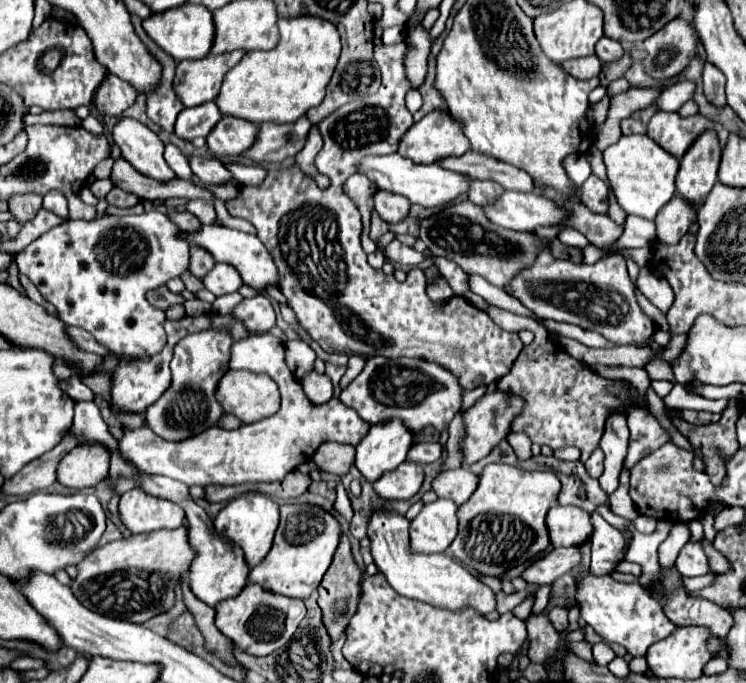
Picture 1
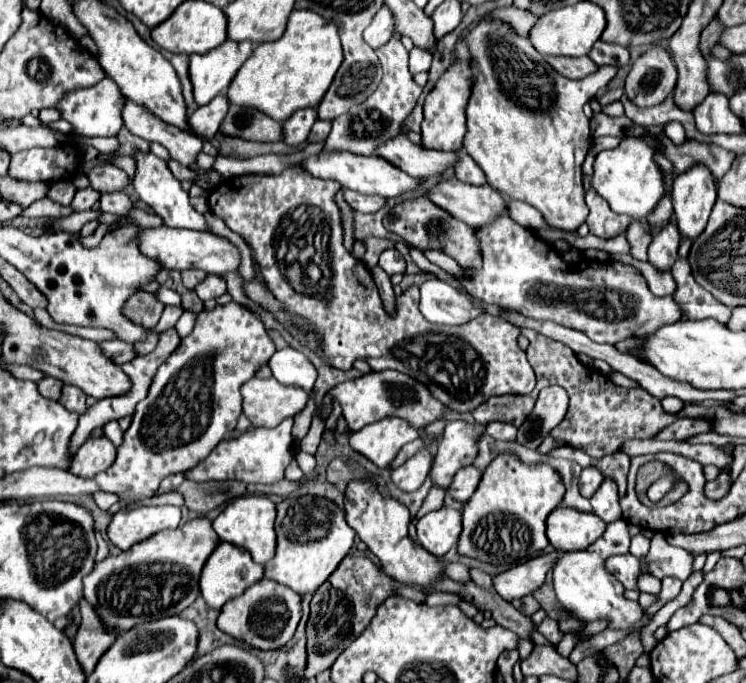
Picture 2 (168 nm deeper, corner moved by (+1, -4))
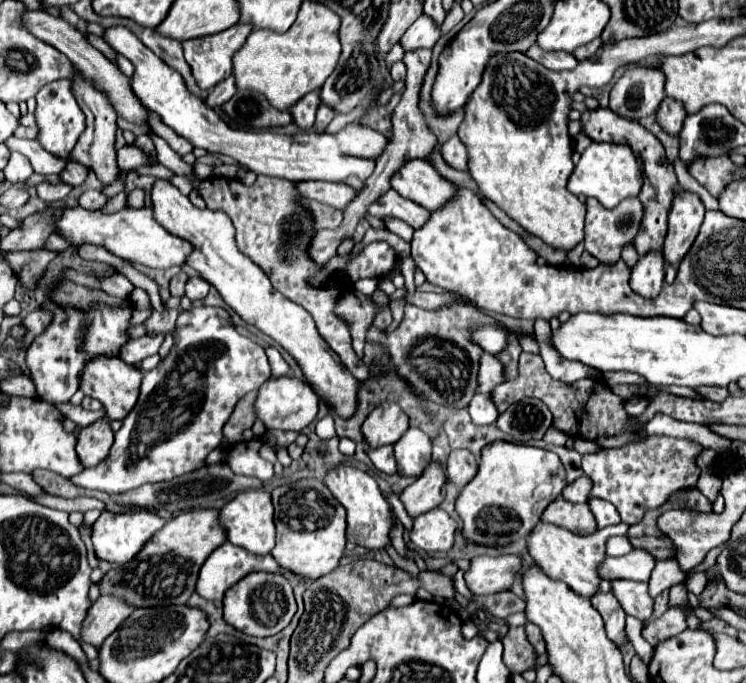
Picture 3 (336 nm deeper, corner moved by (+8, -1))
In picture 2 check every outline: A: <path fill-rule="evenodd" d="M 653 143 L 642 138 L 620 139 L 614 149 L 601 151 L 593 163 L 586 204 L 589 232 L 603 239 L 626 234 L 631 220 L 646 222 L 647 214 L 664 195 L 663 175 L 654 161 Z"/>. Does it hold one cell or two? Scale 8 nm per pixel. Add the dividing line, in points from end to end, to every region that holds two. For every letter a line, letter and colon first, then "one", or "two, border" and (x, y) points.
A: two, border (589, 189), (594, 190), (601, 196), (615, 212), (626, 214), (631, 219)

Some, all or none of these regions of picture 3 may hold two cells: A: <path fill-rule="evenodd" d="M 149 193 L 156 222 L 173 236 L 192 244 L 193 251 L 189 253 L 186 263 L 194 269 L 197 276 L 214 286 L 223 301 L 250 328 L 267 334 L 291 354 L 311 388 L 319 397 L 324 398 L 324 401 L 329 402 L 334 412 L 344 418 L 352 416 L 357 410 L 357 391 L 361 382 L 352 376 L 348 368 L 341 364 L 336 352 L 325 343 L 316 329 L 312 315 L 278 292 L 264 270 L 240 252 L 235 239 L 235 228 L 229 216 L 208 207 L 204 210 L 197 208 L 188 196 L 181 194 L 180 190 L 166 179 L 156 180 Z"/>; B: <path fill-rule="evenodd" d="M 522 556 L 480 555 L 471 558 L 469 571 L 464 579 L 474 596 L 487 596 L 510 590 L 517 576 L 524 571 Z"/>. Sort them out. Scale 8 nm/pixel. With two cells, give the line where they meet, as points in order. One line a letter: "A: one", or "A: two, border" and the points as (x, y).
A: one
B: one

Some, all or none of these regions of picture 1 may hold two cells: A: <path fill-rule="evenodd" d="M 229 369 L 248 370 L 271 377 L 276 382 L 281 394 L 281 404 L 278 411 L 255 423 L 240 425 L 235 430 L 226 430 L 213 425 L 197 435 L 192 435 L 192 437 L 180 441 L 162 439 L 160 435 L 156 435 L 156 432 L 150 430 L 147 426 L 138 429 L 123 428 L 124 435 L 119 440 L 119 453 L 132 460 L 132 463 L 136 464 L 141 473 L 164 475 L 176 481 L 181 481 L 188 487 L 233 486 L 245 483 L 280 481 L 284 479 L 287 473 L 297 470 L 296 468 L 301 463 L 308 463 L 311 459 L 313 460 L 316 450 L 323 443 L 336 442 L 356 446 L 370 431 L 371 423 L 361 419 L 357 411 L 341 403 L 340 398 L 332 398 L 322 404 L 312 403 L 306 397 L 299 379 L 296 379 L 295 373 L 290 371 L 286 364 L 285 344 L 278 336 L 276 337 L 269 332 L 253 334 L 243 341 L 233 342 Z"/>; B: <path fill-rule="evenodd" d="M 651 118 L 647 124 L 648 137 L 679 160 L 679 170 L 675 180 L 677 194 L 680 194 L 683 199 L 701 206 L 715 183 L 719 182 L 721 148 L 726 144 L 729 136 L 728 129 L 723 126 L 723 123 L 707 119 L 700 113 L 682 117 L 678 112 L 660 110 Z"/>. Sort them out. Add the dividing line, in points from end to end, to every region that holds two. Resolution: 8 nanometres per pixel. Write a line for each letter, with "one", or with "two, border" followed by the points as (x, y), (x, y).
A: one
B: two, border (721, 147), (716, 132), (713, 129), (707, 129), (689, 145), (679, 160)

